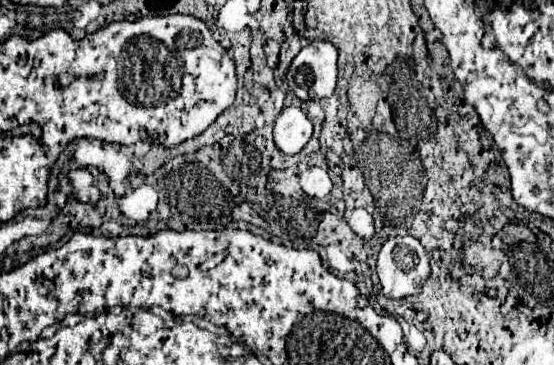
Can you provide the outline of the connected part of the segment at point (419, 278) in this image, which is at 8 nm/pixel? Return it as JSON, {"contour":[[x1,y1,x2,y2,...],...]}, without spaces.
{"contour":[[404,235,404,237,394,237,388,239,378,255,378,265,376,265,376,273,380,277,380,285,382,285,382,293,386,297,392,299,402,299,408,295,418,295,422,291,422,285,426,283,428,275,430,275,430,265,428,265,428,255,422,247,422,243,416,237]]}

